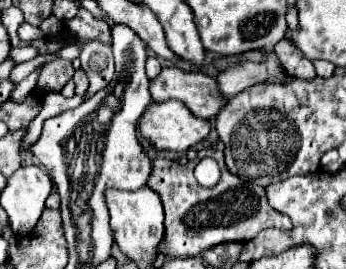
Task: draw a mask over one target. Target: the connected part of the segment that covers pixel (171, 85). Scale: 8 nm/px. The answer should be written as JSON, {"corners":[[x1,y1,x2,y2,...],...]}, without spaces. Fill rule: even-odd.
{"corners":[[165,66,159,72,159,76,151,80,151,96,155,102,165,102,171,98,181,100,191,110,191,114,195,114,197,118,205,118,205,120,215,118,219,110,223,108,223,104,227,102,227,98,223,98,223,94,219,92,215,78,203,72,197,72,197,70,181,70,179,66]]}

